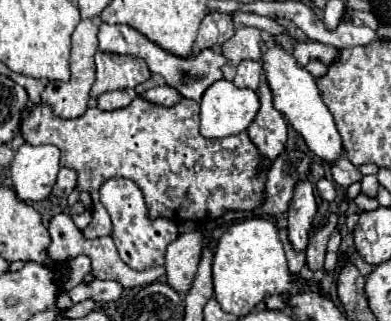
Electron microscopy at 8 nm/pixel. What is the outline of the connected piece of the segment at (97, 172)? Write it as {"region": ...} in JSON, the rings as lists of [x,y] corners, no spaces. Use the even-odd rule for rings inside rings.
{"region":[[[138,96],[136,100],[132,100],[130,106],[120,110],[104,112],[100,108],[88,108],[80,118],[64,120],[54,116],[48,104],[40,102],[22,118],[20,132],[28,144],[38,142],[38,144],[58,146],[61,152],[60,167],[74,168],[78,172],[78,190],[88,190],[94,202],[92,222],[82,230],[82,234],[86,238],[100,238],[110,234],[112,222],[106,208],[100,202],[98,190],[108,178],[114,178],[114,176],[134,180],[146,196],[150,216],[152,218],[164,216],[164,218],[170,218],[172,222],[216,220],[226,210],[248,210],[260,204],[260,192],[264,190],[266,170],[256,172],[256,166],[260,164],[260,154],[256,146],[252,144],[252,140],[248,138],[248,134],[242,132],[236,136],[220,138],[220,140],[206,140],[198,132],[198,112],[200,112],[200,104],[194,100],[182,100],[172,108],[160,108]],[[220,150],[230,150],[230,156],[232,156],[230,170],[220,170],[214,164],[214,154],[218,154]]]}

